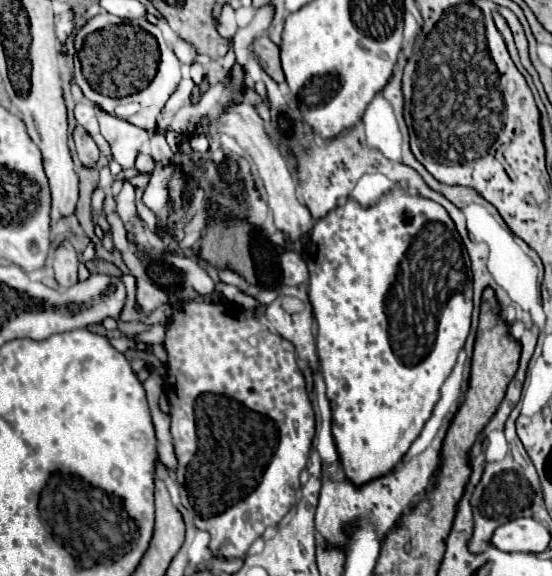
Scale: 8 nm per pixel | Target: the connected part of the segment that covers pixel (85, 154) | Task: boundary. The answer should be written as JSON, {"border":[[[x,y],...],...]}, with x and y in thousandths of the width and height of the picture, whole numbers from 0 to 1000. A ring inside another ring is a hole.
{"border":[[[147,219],[136,222],[132,240],[139,250],[139,271],[143,271],[143,281],[150,285],[150,292],[172,292],[179,285],[179,260],[172,260],[168,240]]]}

